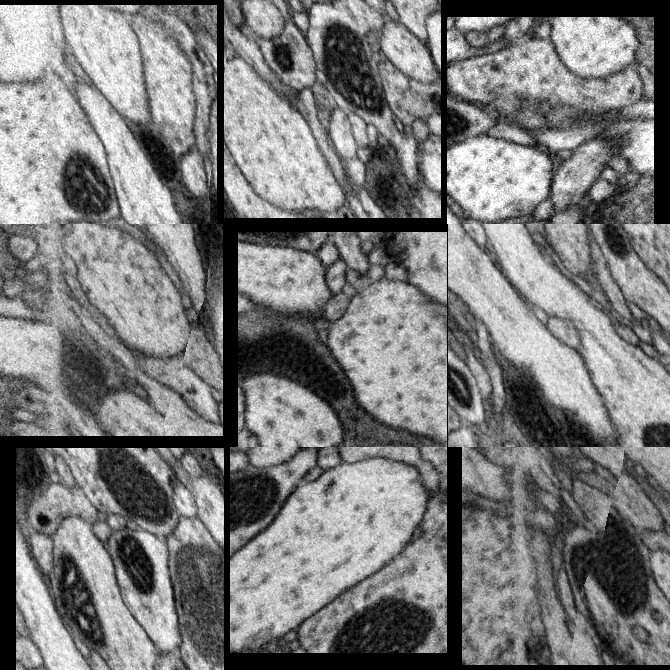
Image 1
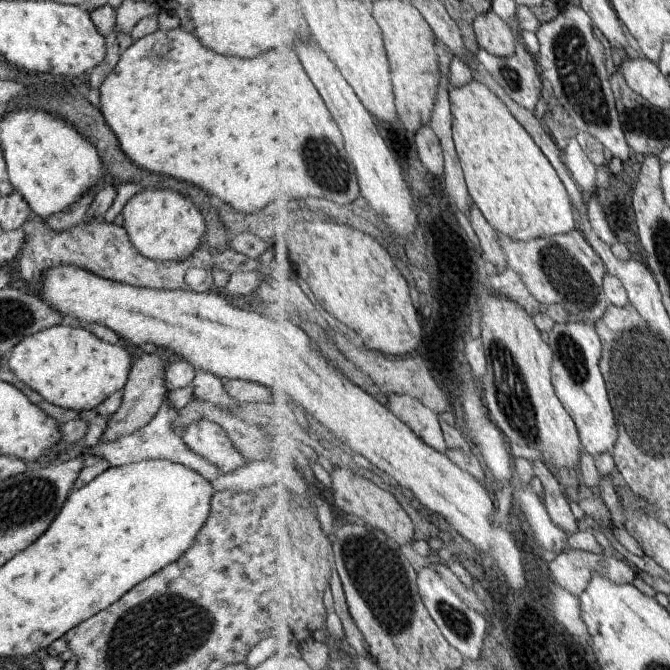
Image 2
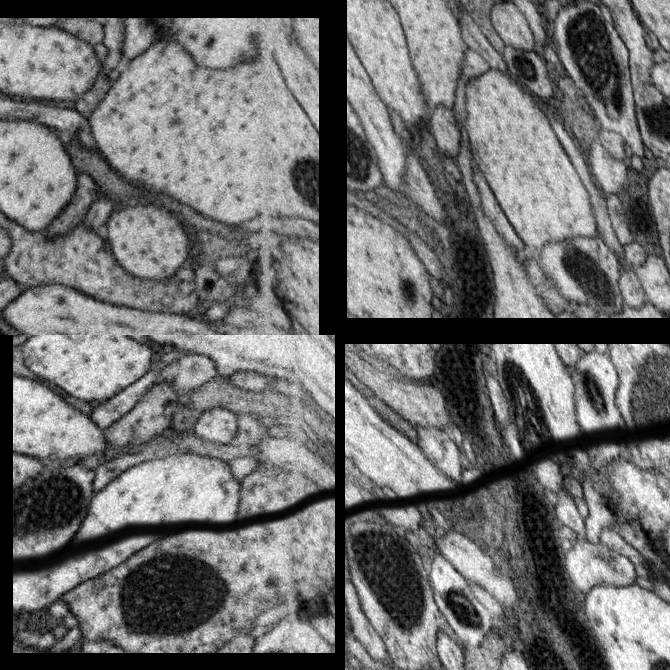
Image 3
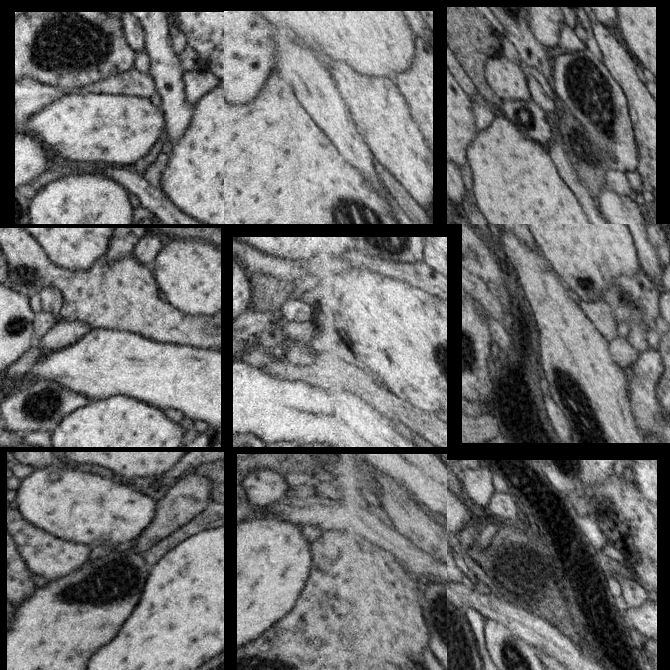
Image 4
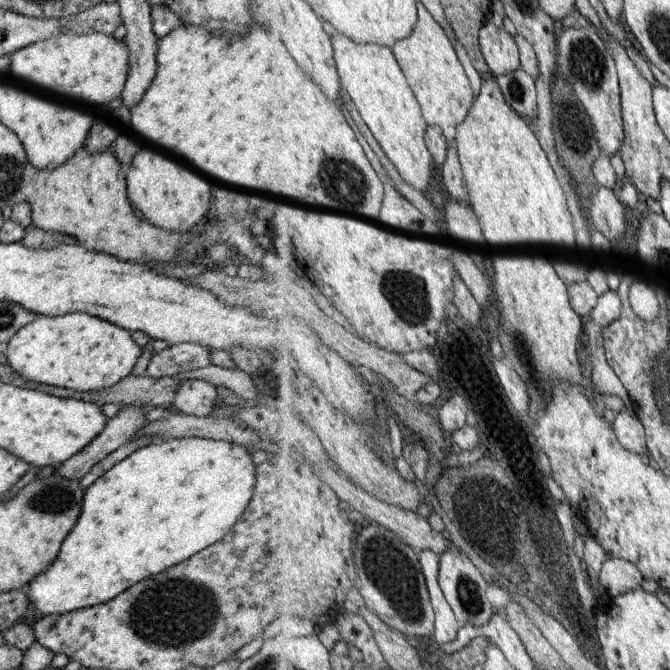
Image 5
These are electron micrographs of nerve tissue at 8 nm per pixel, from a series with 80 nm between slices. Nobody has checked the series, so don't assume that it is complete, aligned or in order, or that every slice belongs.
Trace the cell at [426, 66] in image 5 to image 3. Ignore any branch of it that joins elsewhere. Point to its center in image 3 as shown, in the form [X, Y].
[436, 36]

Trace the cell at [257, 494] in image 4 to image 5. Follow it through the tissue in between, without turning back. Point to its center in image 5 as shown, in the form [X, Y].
[197, 398]

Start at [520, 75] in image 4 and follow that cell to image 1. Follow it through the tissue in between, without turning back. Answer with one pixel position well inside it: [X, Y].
[265, 18]

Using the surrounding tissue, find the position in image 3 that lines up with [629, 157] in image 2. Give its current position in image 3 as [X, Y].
[644, 154]

